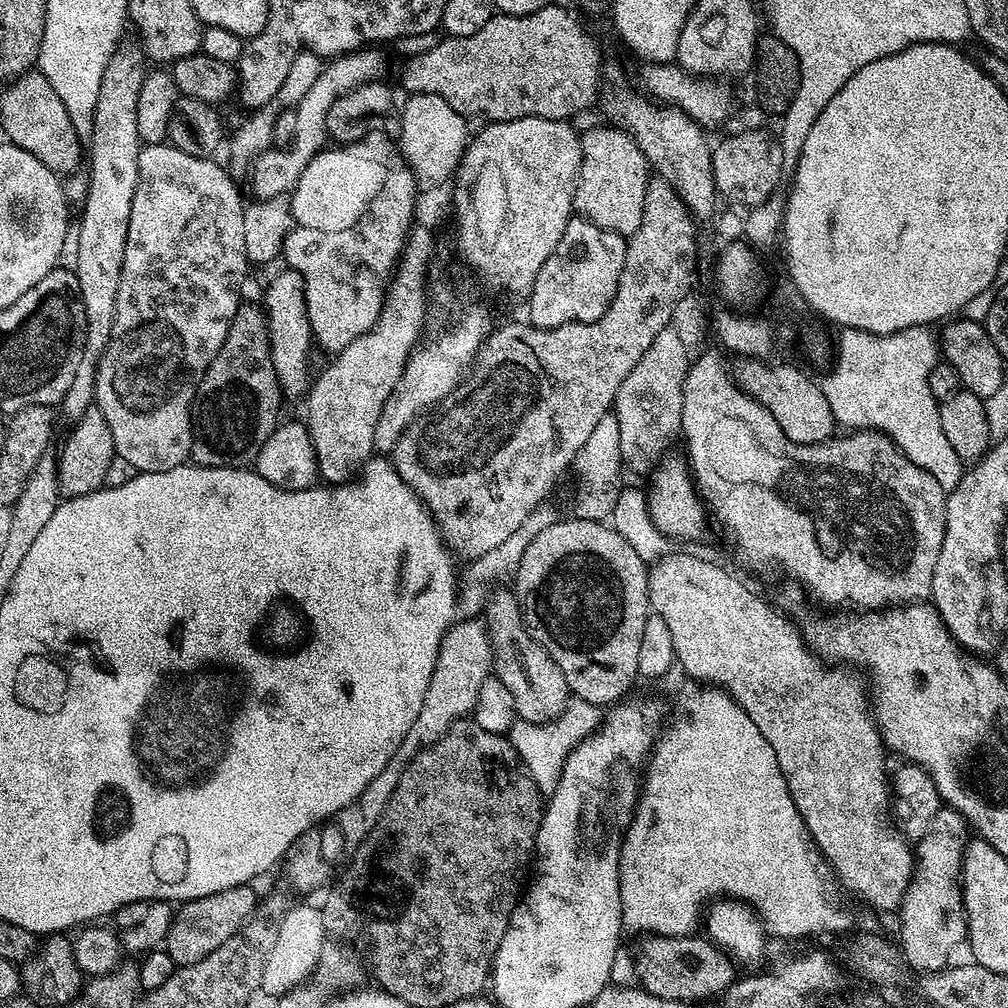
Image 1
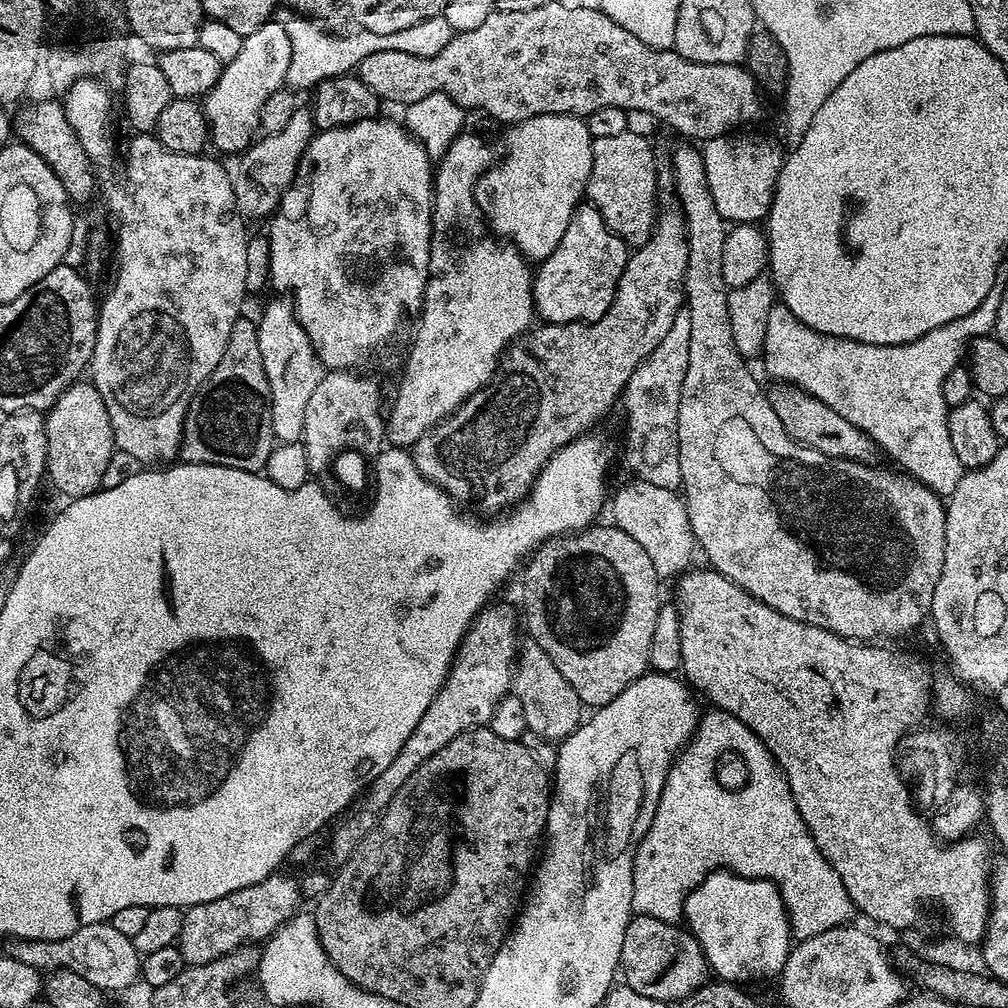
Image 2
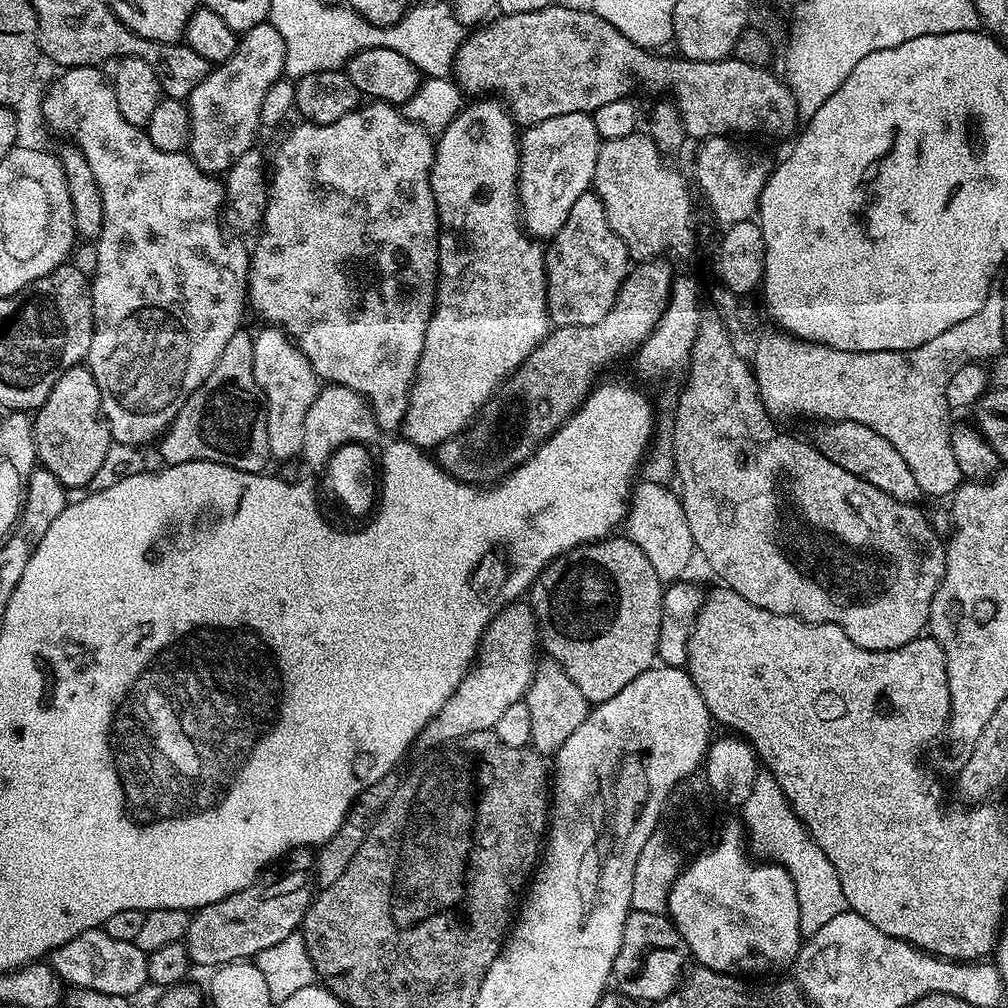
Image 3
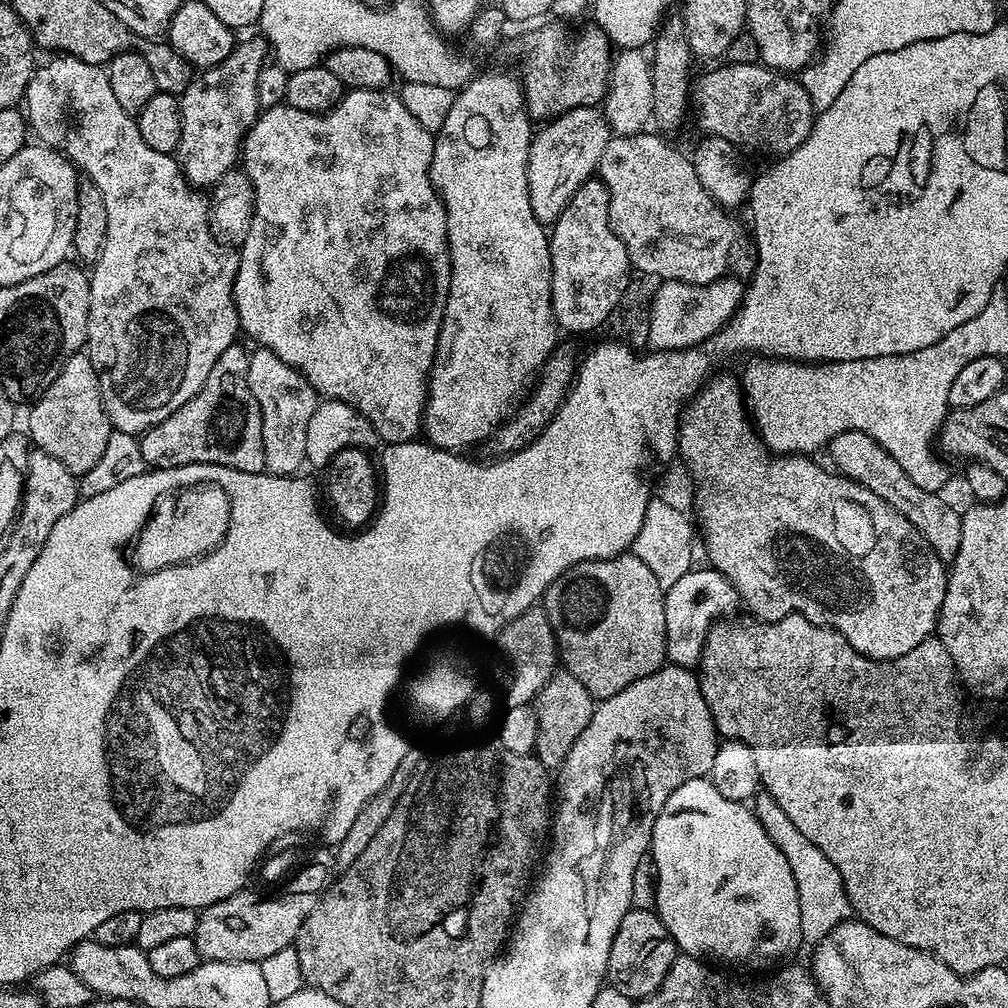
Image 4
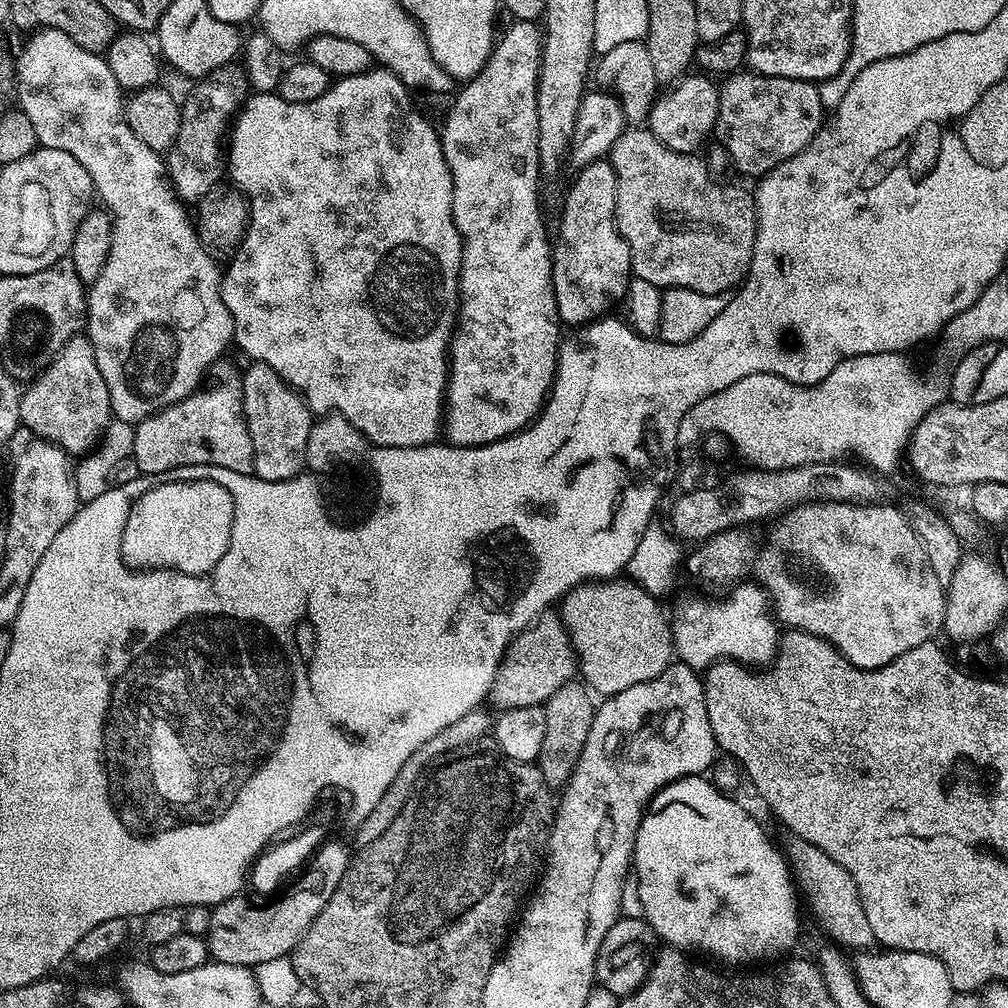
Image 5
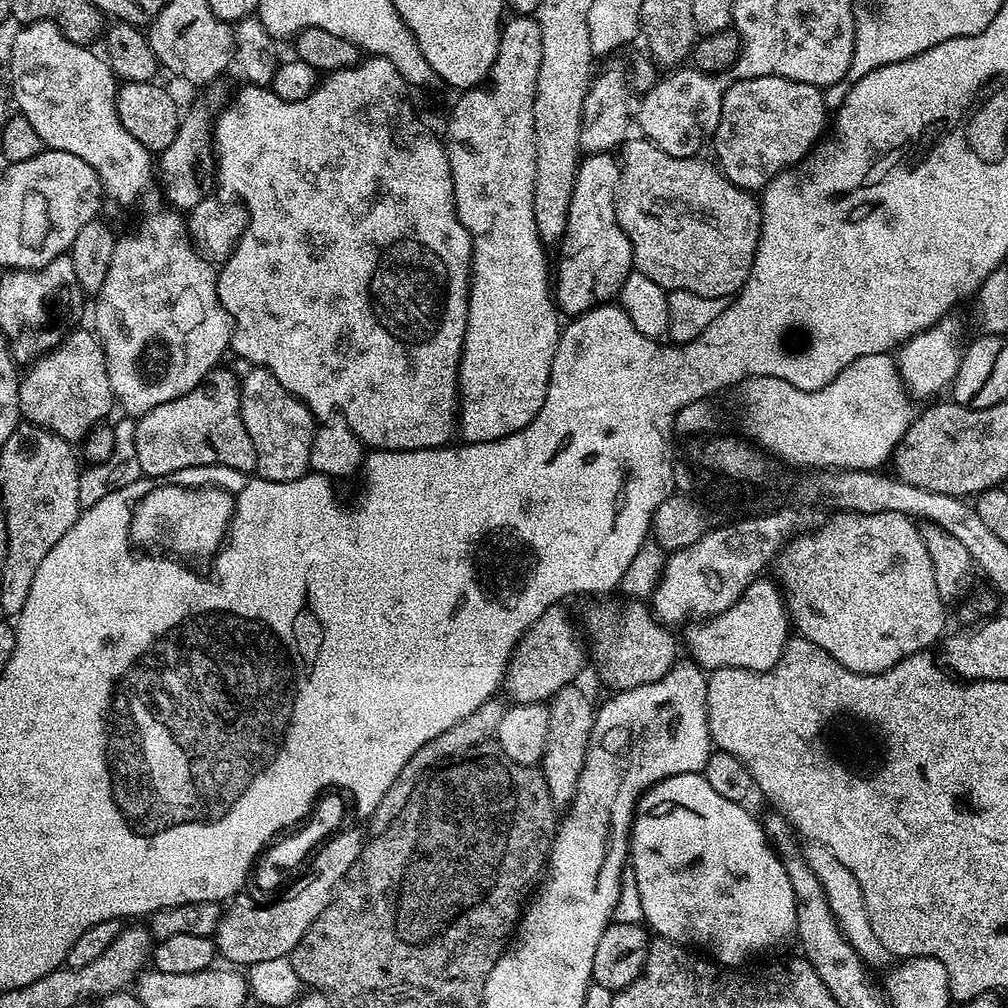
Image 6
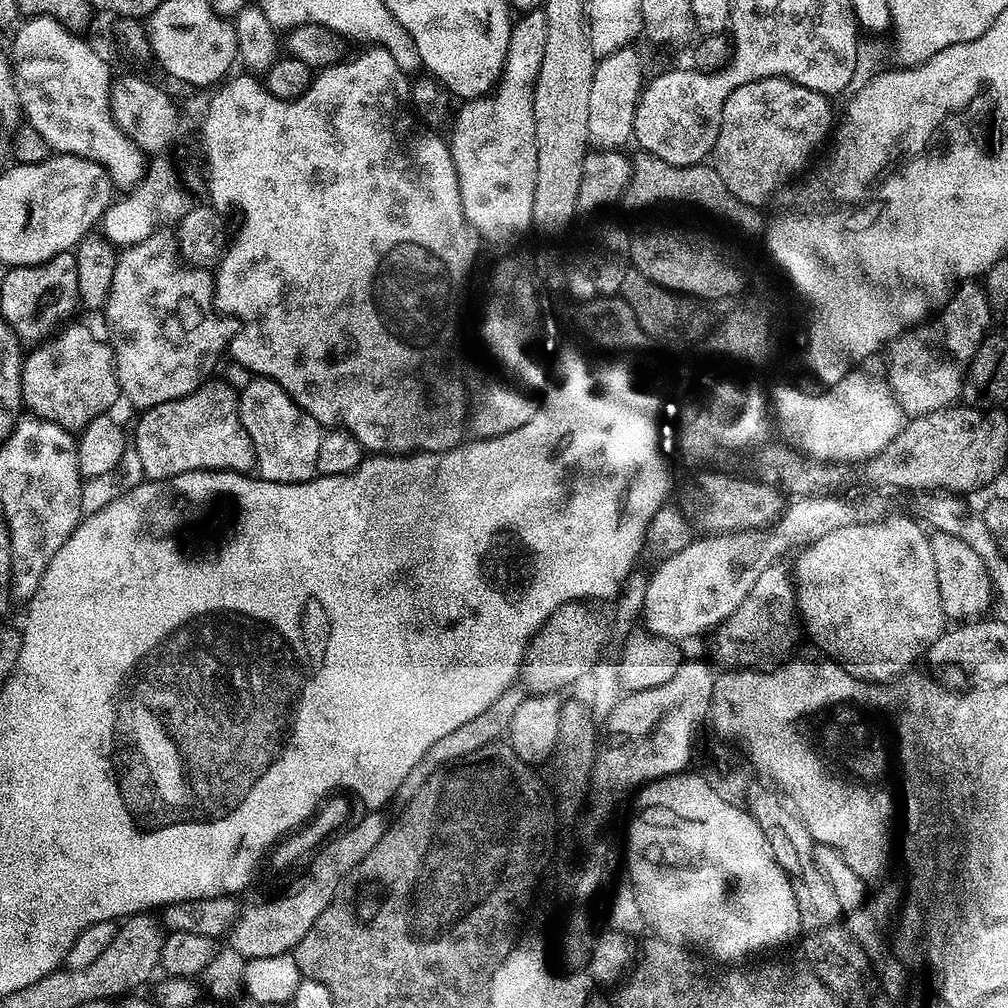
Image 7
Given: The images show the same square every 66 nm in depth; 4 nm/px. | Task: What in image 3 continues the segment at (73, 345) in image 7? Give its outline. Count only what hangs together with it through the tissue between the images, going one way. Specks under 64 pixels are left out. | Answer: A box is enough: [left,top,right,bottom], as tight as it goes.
[32,366,114,489]

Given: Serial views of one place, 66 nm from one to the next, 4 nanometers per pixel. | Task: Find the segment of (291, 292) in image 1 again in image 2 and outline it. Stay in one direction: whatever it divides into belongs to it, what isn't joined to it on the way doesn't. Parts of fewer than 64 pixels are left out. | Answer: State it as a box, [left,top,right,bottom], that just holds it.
[256,294,326,444]

